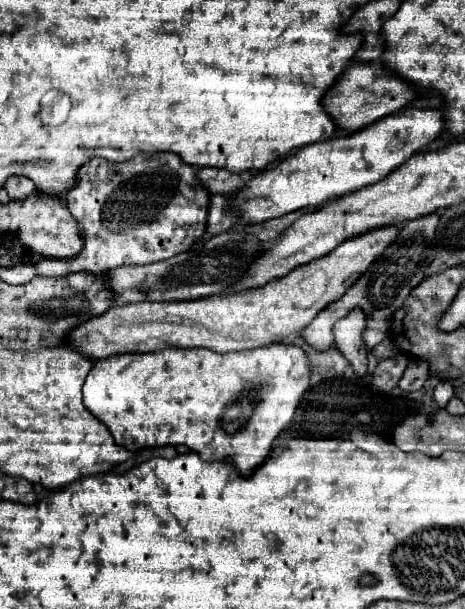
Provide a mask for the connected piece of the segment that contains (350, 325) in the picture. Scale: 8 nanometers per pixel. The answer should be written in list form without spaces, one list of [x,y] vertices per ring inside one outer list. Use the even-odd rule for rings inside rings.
[[[356,308],[348,316],[338,320],[338,324],[334,324],[334,336],[336,336],[338,350],[350,362],[350,366],[358,378],[364,378],[368,372],[368,368],[366,368],[368,354],[366,354],[366,346],[362,340],[362,332],[366,328],[364,316],[366,314],[360,308]]]

